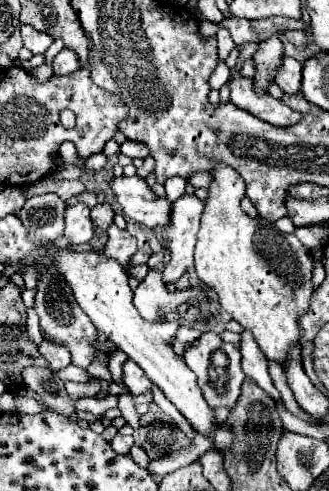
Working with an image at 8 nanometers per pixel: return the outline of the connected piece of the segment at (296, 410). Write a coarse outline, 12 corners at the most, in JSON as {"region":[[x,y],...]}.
{"region":[[268,360],[268,372],[292,414],[313,423],[311,415],[296,404],[280,362]]}

